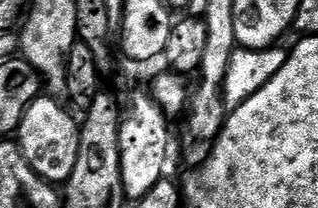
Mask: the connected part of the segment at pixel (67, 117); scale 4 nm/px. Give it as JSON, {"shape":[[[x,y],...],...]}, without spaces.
{"shape":[[[53,96],[35,98],[27,106],[16,131],[16,141],[24,160],[28,160],[31,168],[47,184],[65,184],[72,176],[72,168],[76,168],[76,159],[80,156],[79,119],[74,119],[75,115],[60,103],[62,102]]]}

